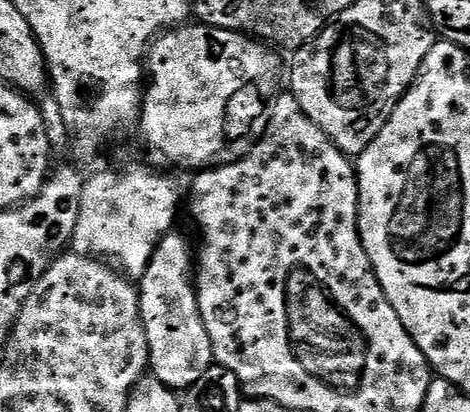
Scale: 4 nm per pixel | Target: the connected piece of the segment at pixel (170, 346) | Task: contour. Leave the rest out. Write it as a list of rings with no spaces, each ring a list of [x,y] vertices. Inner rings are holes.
[[[179,232],[167,234],[154,248],[146,272],[138,280],[140,315],[146,328],[151,377],[177,392],[189,390],[214,364],[210,335],[198,312],[194,281],[194,246]]]

